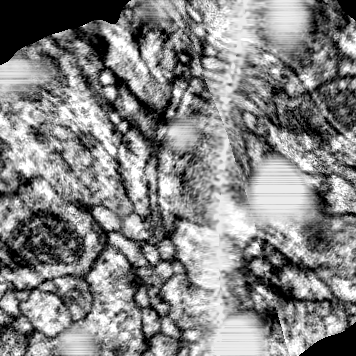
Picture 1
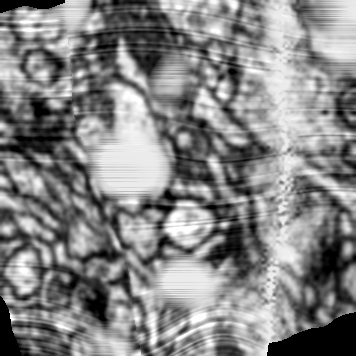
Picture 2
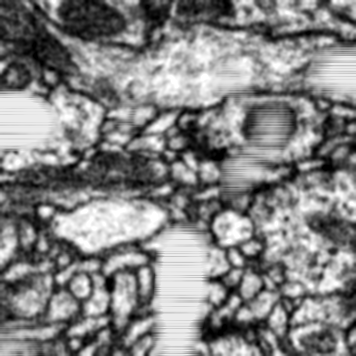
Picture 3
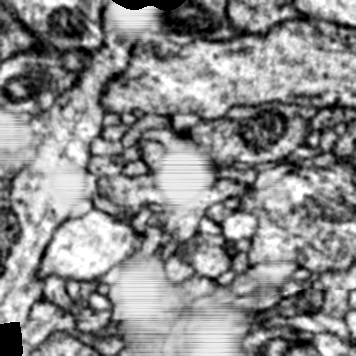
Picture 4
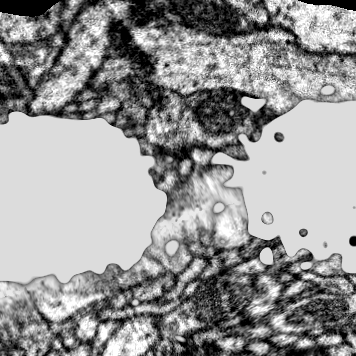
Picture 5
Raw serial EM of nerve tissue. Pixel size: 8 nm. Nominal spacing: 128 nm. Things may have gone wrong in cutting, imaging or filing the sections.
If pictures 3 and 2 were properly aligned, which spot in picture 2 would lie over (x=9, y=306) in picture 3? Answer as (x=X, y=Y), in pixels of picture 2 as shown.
(x=1, y=97)

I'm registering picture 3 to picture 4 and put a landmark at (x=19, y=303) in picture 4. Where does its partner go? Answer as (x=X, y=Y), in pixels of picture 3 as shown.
(x=1, y=280)

